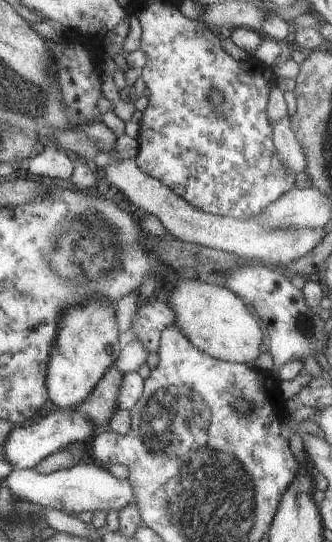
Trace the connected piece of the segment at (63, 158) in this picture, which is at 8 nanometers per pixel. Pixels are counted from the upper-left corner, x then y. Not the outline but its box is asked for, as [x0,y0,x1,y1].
[28,144,75,179]

